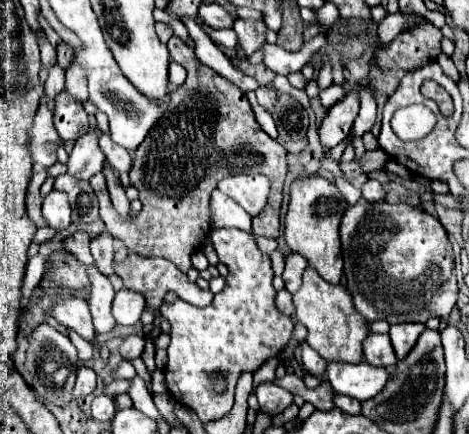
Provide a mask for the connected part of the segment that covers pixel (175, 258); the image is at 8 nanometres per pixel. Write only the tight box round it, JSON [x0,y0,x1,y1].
[89,35,289,273]

